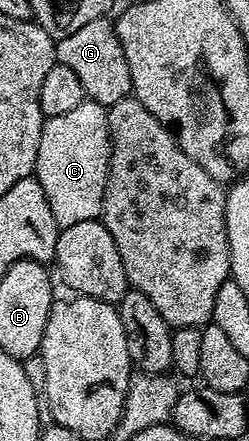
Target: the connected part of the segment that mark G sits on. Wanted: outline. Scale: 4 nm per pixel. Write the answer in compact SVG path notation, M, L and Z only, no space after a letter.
M110 19L94 20L81 26L74 34L55 41L55 58L73 70L83 87L86 99L104 106L121 102L121 98L132 95L129 64L125 62L125 52L115 33L115 25Z

